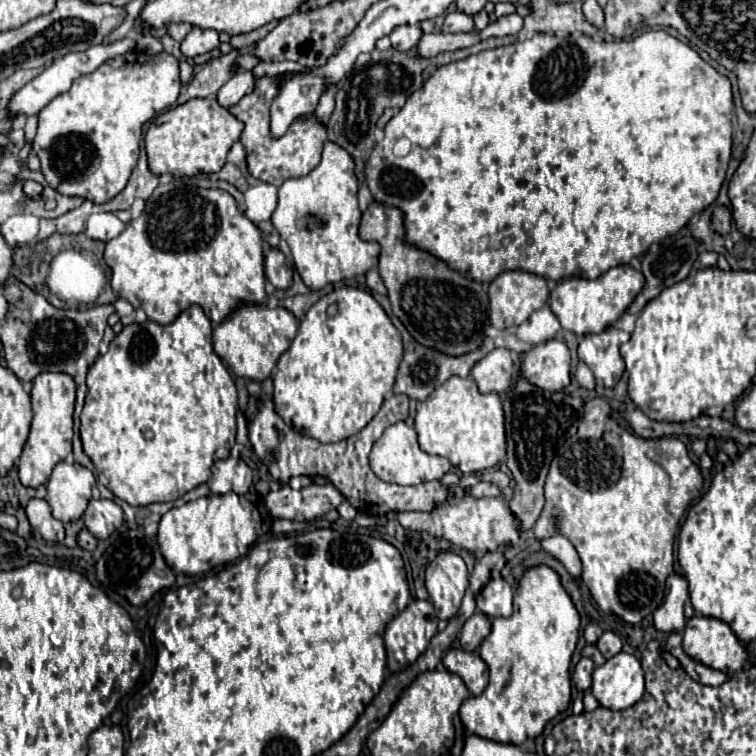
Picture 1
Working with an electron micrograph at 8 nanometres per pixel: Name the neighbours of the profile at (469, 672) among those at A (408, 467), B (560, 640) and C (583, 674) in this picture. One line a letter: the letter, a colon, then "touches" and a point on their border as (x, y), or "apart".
A: apart
B: touches (487, 673)
C: apart

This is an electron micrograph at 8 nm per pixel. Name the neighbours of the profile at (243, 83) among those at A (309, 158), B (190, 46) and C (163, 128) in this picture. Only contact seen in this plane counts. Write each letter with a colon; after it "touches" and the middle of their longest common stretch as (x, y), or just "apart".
A: touches (243, 96)
B: apart
C: touches (220, 104)

